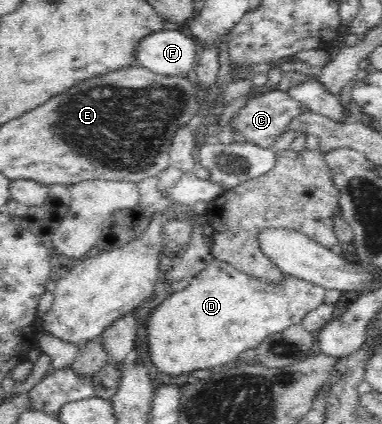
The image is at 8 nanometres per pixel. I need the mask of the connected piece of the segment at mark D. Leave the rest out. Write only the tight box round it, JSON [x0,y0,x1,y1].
[148,259,326,376]

